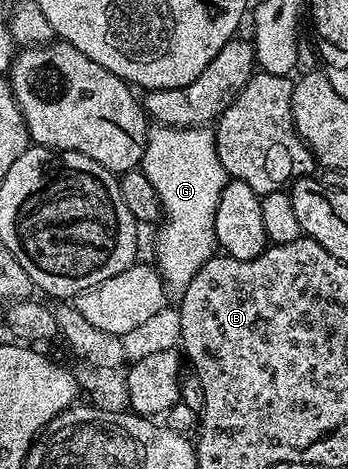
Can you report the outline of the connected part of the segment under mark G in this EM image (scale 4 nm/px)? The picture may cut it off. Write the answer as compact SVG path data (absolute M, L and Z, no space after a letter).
M157 125L150 130L145 152L141 158L140 170L145 172L147 181L155 189L161 202L163 222L161 232L157 235L157 260L155 266L165 281L166 288L181 293L190 281L199 273L202 265L212 259L218 250L215 231L215 209L219 209L219 197L223 193L227 176L219 161L217 136L208 126L171 127Z

